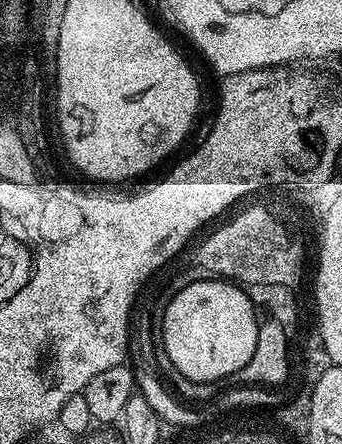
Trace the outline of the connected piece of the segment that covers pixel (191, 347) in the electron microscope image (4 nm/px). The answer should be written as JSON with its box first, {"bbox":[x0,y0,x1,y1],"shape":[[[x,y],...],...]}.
{"bbox":[163,279,260,383],"shape":[[[225,279],[196,282],[180,291],[163,317],[163,345],[176,371],[197,382],[222,383],[248,364],[260,322],[245,288]]]}

